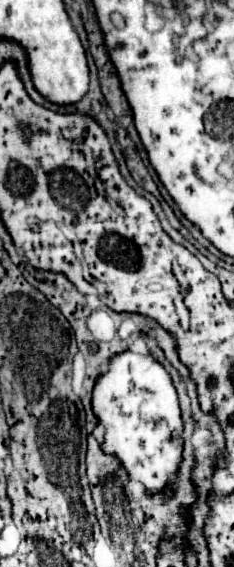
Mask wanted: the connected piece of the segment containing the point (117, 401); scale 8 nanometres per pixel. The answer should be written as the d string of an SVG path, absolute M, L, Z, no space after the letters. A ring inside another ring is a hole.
M122 351L114 355L108 363L108 371L98 375L92 391L92 411L98 419L98 425L104 425L106 435L102 441L102 451L116 457L130 481L140 481L146 493L170 493L170 481L176 475L182 463L182 417L178 405L178 393L172 385L170 373L158 363L152 353L140 355L134 351Z

